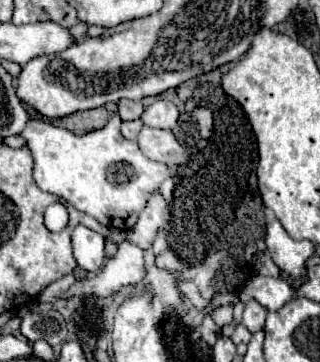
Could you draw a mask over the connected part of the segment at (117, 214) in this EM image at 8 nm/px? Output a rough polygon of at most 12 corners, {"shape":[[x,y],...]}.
{"shape":[[115,113],[77,136],[31,118],[35,182],[129,230],[169,168]]}

